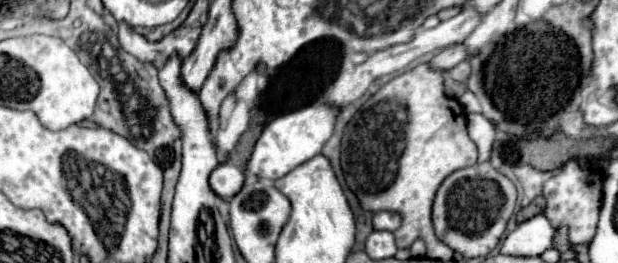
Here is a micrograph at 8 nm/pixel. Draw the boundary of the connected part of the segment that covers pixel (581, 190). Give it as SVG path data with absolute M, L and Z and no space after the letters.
M568 161L560 175L554 175L546 185L544 185L544 197L546 197L546 209L544 215L550 219L554 227L568 225L570 231L570 241L574 245L578 243L590 243L596 231L598 223L598 213L602 205L602 175L596 171L582 169L578 161Z

